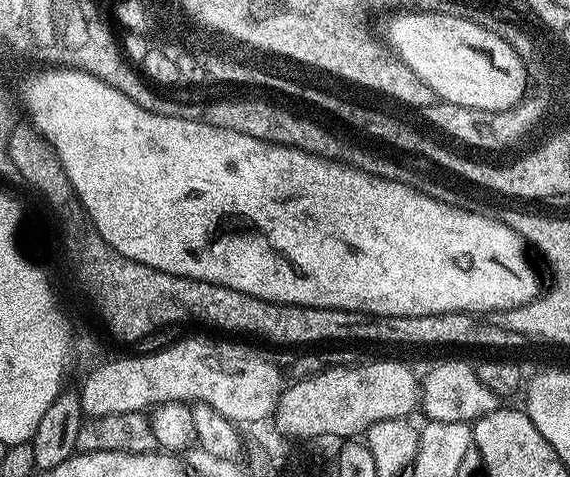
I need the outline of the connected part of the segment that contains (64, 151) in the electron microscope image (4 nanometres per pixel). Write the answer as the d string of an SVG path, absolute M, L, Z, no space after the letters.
M51 72L37 76L25 89L25 97L39 131L45 133L47 140L53 141L53 146L60 153L61 162L65 165L64 180L69 181L76 200L81 200L85 208L84 216L91 222L92 228L100 226L98 233L107 244L113 243L119 252L128 253L150 265L167 267L175 273L208 277L215 285L235 284L239 291L264 301L278 301L281 305L364 311L375 316L419 316L445 312L488 315L497 310L512 310L514 305L526 305L539 292L537 273L529 266L521 250L523 238L513 227L500 224L496 217L465 217L463 210L449 209L450 202L434 200L432 196L418 192L414 186L396 184L387 177L370 175L362 169L346 167L340 161L316 157L290 145L272 145L269 141L260 141L224 124L211 127L191 119L155 115L126 101L121 93L106 87L101 81L81 73Z

